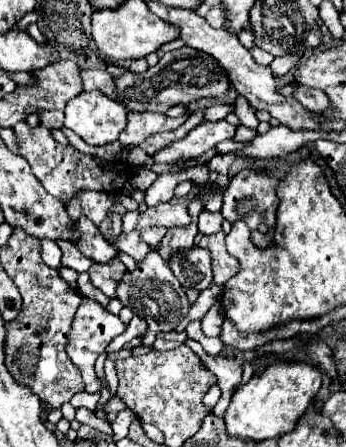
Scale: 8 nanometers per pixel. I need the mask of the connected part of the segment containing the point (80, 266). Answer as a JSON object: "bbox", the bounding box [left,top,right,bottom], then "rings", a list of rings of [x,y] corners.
{"bbox":[56,240,94,272],"rings":[[[68,240],[68,242],[56,242],[56,244],[62,248],[62,266],[68,266],[76,272],[86,272],[94,264],[94,260],[86,258],[74,242]]]}

